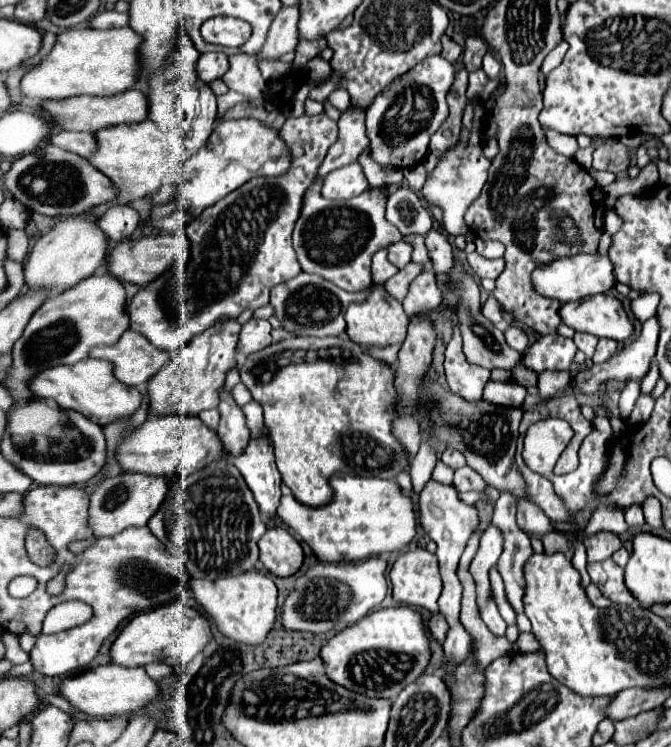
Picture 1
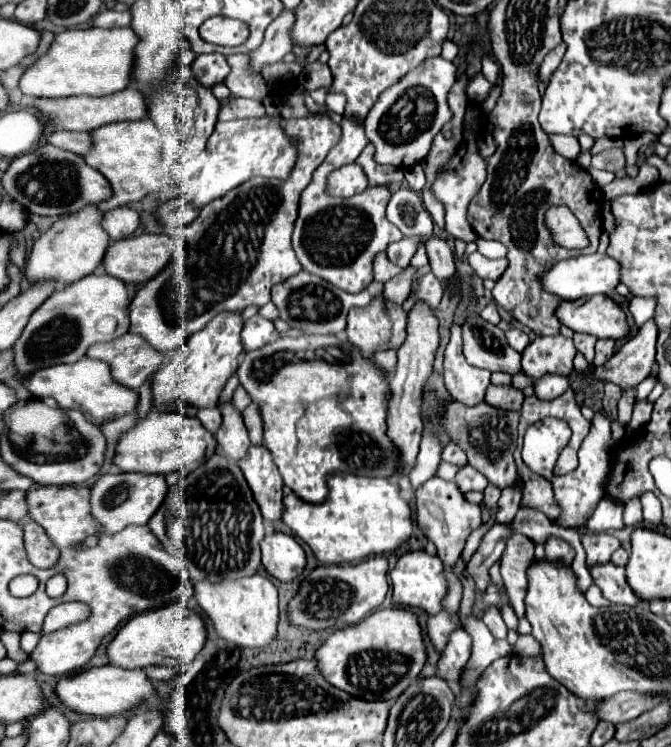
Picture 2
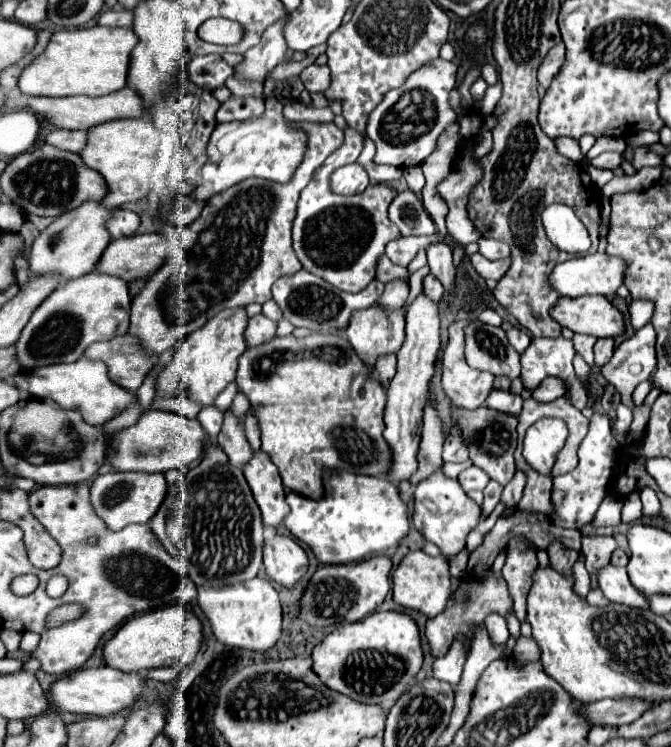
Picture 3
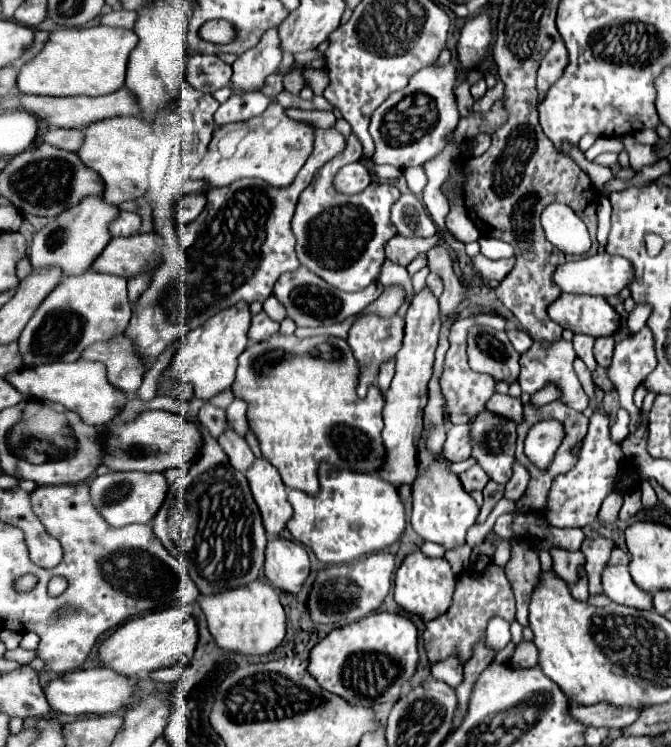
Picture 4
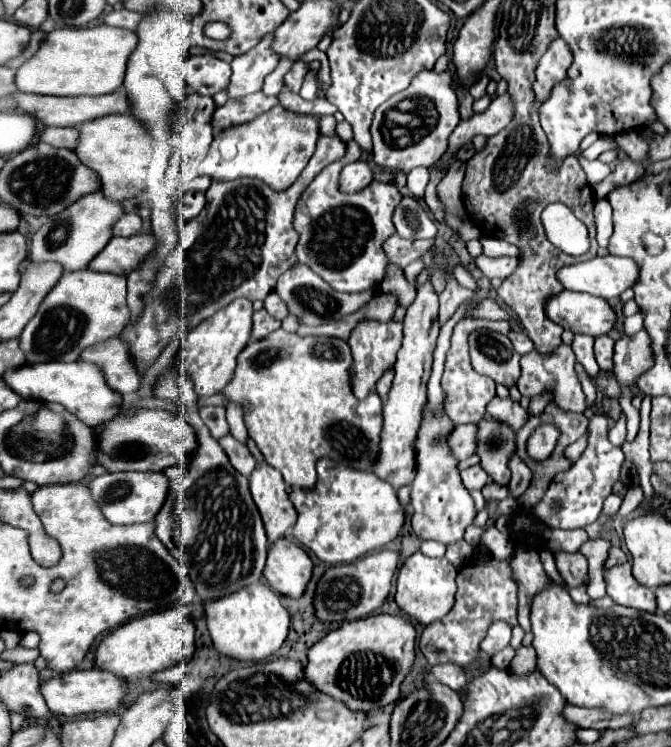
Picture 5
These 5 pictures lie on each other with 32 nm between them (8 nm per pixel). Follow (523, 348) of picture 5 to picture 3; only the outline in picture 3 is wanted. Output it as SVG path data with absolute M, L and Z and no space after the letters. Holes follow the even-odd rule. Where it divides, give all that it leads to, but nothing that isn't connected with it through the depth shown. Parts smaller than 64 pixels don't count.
M512 328L512 330L508 330L506 334L508 334L508 340L510 340L510 344L514 346L514 350L520 352L520 354L522 354L522 352L528 348L528 344L532 342L530 336L528 336L524 330L518 330L518 328Z

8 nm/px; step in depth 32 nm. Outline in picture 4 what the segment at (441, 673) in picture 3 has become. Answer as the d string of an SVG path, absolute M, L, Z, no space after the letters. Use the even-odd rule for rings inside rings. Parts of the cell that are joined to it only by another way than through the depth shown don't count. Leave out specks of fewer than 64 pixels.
M448 658L448 660L442 660L438 664L432 666L432 676L440 682L446 682L448 686L452 688L458 688L464 680L464 674L462 674L462 664L460 660L456 658Z

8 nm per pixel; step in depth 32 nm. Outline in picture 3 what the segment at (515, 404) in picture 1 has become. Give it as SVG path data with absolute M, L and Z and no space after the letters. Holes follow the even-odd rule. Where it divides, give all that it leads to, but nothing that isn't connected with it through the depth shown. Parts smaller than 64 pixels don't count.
M492 390L492 394L486 400L486 406L504 414L512 414L512 416L520 416L522 412L522 398L514 396L510 392L502 392L502 390Z

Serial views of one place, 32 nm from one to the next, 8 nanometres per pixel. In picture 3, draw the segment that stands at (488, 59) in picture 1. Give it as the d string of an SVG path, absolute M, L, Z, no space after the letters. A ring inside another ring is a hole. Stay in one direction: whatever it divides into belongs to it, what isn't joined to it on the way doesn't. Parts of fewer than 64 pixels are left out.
M485 62L482 65L481 75L483 79L490 85L498 82L498 71L496 65Z

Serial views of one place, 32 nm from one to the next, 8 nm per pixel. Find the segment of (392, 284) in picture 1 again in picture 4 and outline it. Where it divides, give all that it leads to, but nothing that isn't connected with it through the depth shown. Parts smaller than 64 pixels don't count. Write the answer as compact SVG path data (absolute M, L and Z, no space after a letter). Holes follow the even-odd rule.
M396 286L386 288L370 306L364 308L364 312L372 312L376 316L388 318L388 316L396 314L396 310L402 306L402 302L404 302L404 292L400 288L396 288Z

